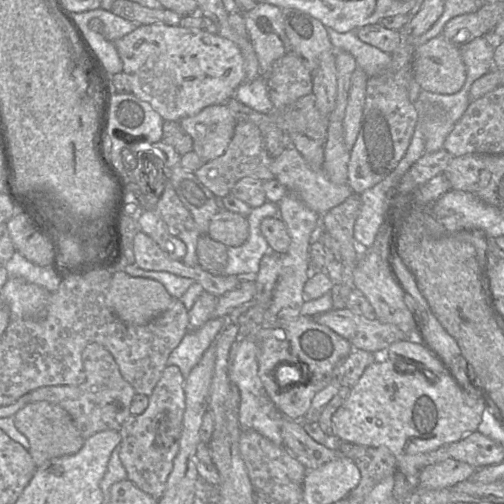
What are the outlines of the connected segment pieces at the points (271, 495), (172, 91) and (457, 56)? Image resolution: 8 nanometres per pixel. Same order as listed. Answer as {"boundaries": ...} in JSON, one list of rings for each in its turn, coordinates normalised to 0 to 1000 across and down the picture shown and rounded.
{"boundaries":[[[[482,851],[474,867],[474,897],[490,931],[504,976],[522,980],[540,998],[601,992],[607,929],[562,885],[500,851]]],[[[317,46],[278,50],[234,77],[228,91],[244,125],[242,141],[258,161],[260,185],[294,202],[325,240],[353,242],[415,208],[444,206],[486,161],[484,117],[472,91],[454,77],[399,58]]],[[[877,67],[823,93],[817,115],[817,145],[837,179],[869,187],[909,183],[925,155],[925,133],[913,93],[893,85]]]]}

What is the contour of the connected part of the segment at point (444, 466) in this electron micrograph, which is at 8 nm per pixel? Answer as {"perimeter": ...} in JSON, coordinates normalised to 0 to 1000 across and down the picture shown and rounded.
{"perimeter":[[[891,909],[837,929],[831,937],[829,966],[851,972],[891,966],[927,952],[942,933],[944,929],[929,919]]]}

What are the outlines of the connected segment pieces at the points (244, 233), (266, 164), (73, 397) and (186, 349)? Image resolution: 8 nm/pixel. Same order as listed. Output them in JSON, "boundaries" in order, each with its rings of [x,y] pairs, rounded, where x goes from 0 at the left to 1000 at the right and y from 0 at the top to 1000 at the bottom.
{"boundaries":[[[[438,413],[421,431],[411,466],[450,492],[480,488],[494,472],[492,435]]],[[[470,240],[462,270],[446,302],[425,317],[405,323],[385,347],[427,391],[438,395],[456,385],[462,369],[486,351],[518,359],[546,355],[536,337],[538,317],[524,296],[514,254],[498,242]]],[[[194,681],[175,683],[163,696],[171,752],[159,764],[105,764],[71,770],[58,780],[58,800],[93,796],[131,813],[165,871],[206,853],[236,855],[260,823],[258,804],[270,782],[242,748],[236,728],[214,694]]],[[[448,629],[417,631],[397,651],[375,655],[337,700],[331,724],[351,726],[365,748],[373,746],[411,690],[427,679],[448,643]]]]}

